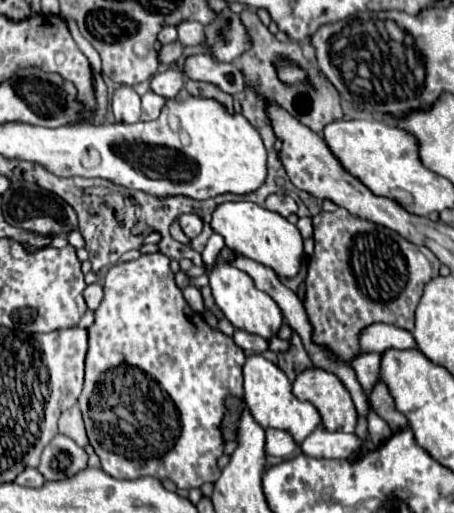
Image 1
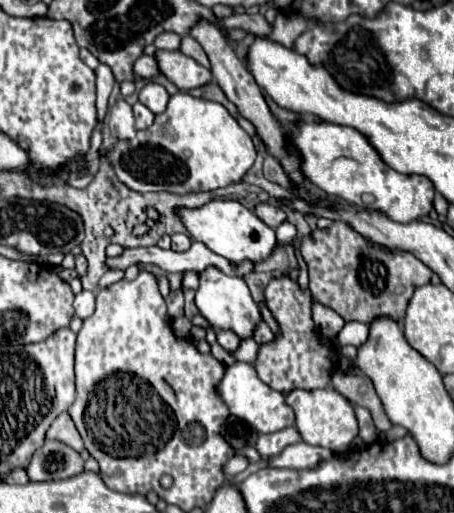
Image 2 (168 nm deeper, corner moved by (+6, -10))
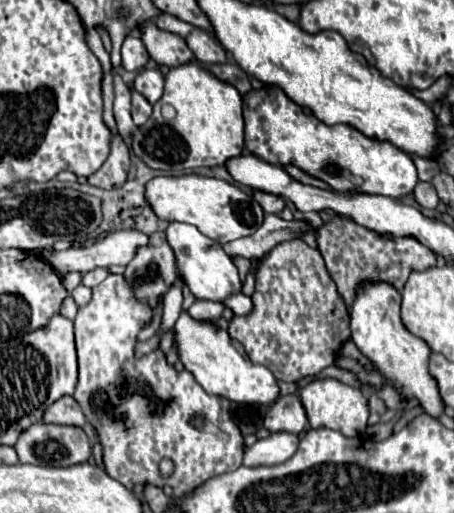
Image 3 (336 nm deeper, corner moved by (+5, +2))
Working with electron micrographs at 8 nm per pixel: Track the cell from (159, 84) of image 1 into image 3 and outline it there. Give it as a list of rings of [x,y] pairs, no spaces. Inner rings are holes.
[[[158,68],[154,70],[142,70],[136,80],[134,80],[136,92],[142,92],[150,104],[156,104],[162,98],[162,88],[164,88],[164,76]]]

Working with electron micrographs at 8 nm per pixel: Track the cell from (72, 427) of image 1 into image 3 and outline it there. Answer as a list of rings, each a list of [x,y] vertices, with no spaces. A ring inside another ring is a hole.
[[[62,396],[50,408],[46,408],[42,422],[82,428],[86,424],[86,418],[82,416],[82,410],[78,408],[78,404],[76,404],[76,400],[72,396]]]

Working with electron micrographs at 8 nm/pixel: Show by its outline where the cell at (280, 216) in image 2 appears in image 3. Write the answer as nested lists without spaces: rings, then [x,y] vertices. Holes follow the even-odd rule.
[[[256,190],[256,192],[254,192],[254,198],[256,198],[256,202],[264,208],[266,214],[280,214],[282,208],[286,206],[284,198],[274,196],[274,194],[268,194],[268,192],[260,192],[260,190]]]

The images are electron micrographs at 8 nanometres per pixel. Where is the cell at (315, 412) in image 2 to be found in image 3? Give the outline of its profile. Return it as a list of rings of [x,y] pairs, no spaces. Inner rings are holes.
[[[316,378],[310,384],[302,386],[298,390],[298,396],[302,400],[302,406],[306,410],[310,428],[330,428],[338,430],[348,438],[362,436],[366,432],[368,422],[368,400],[366,394],[358,388],[352,388],[348,384],[342,384],[334,378]]]

